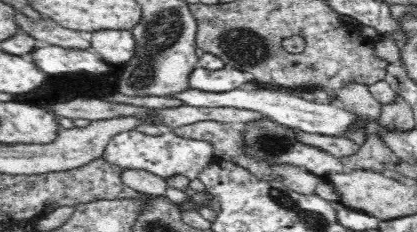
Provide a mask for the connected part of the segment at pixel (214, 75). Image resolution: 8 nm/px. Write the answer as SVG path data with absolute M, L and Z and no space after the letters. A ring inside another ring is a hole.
M227 65L215 71L199 67L193 70L190 76L190 88L200 91L229 92L240 89L243 83L254 81L251 74Z

